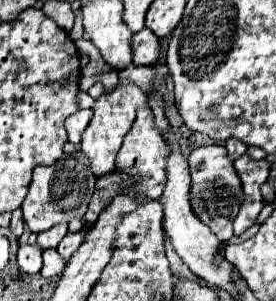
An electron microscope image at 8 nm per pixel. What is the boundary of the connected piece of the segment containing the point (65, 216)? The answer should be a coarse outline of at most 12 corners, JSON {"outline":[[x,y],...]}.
{"outline":[[81,151],[33,169],[21,205],[33,233],[81,219],[95,175]]}

